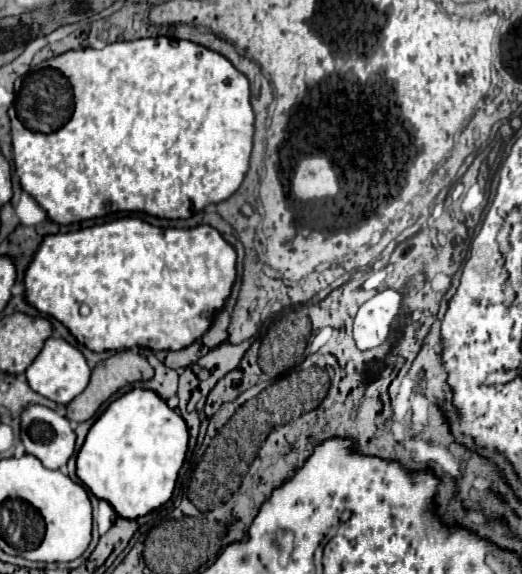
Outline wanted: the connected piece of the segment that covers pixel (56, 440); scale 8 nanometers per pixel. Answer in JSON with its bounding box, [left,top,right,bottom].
[20,404,76,470]

